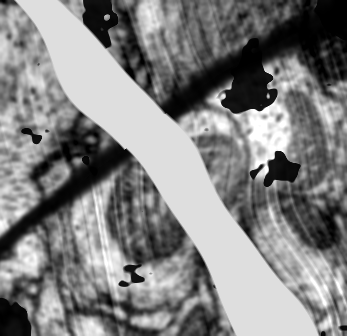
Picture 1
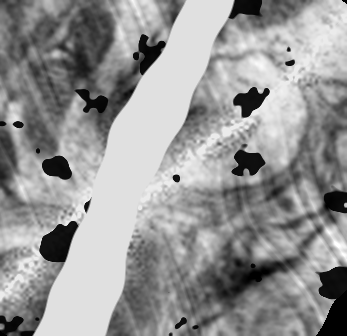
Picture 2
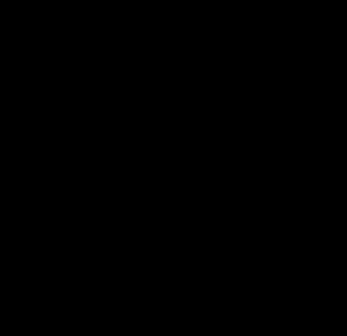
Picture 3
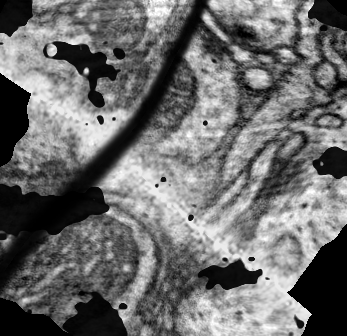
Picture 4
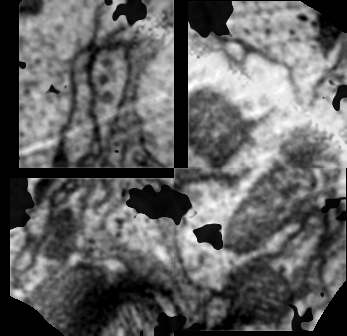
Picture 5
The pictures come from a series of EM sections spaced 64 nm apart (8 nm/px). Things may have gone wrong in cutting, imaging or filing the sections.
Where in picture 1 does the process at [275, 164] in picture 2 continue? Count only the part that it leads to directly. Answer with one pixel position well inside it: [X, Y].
[127, 218]

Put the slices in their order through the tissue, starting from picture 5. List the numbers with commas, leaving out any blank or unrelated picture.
5, 2, 1, 4

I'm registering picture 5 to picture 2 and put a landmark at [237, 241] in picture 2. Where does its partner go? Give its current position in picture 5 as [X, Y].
[92, 158]

